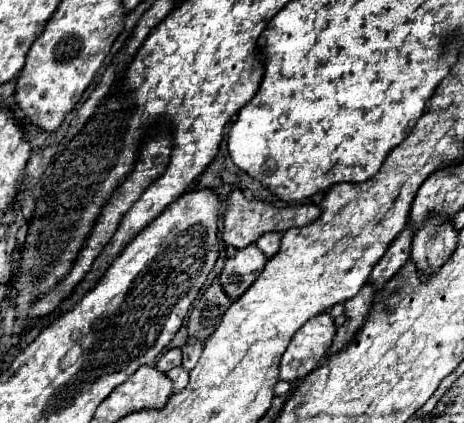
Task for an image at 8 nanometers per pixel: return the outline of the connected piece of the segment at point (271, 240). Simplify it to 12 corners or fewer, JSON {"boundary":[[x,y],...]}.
{"boundary":[[270,232],[256,242],[268,258],[280,250],[282,234]]}

